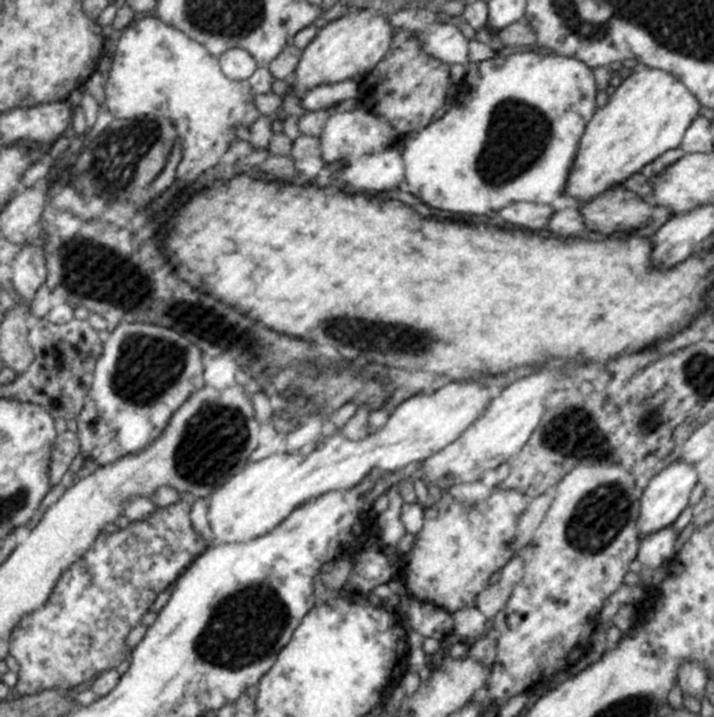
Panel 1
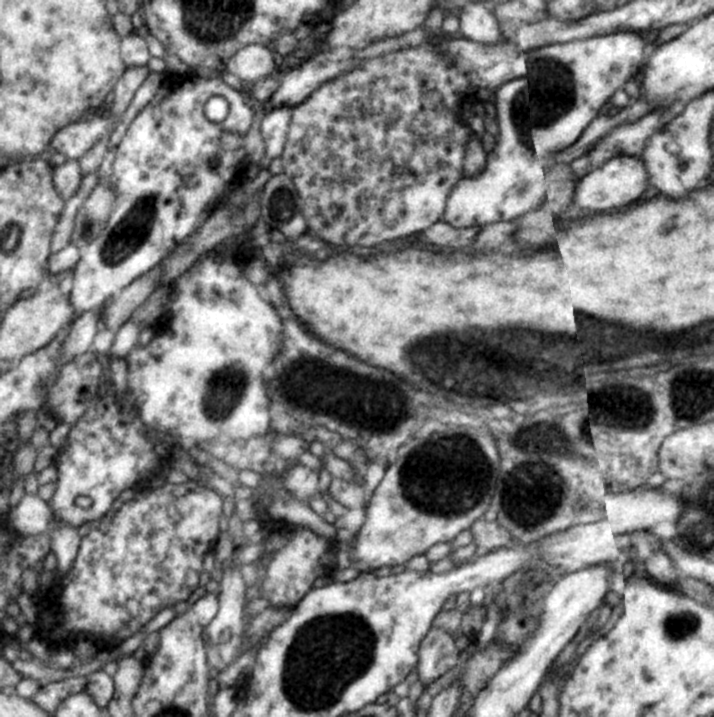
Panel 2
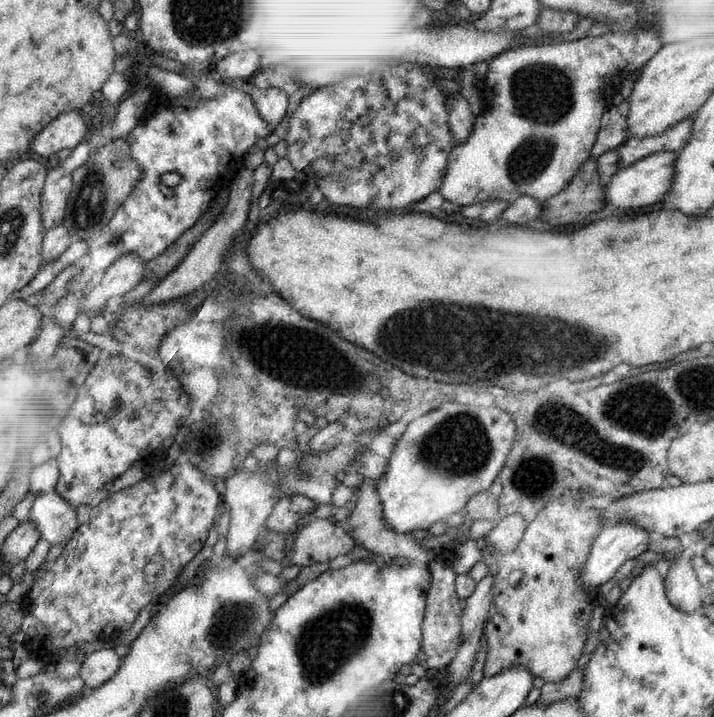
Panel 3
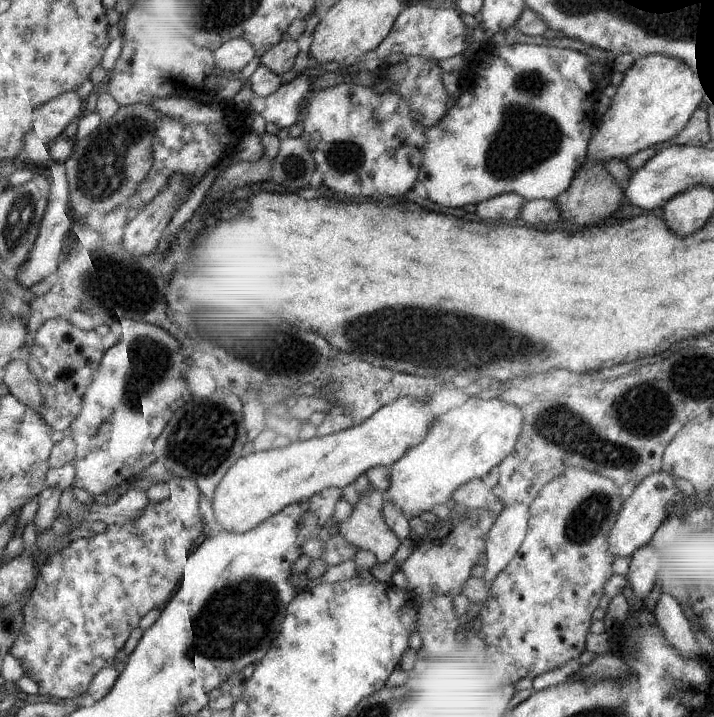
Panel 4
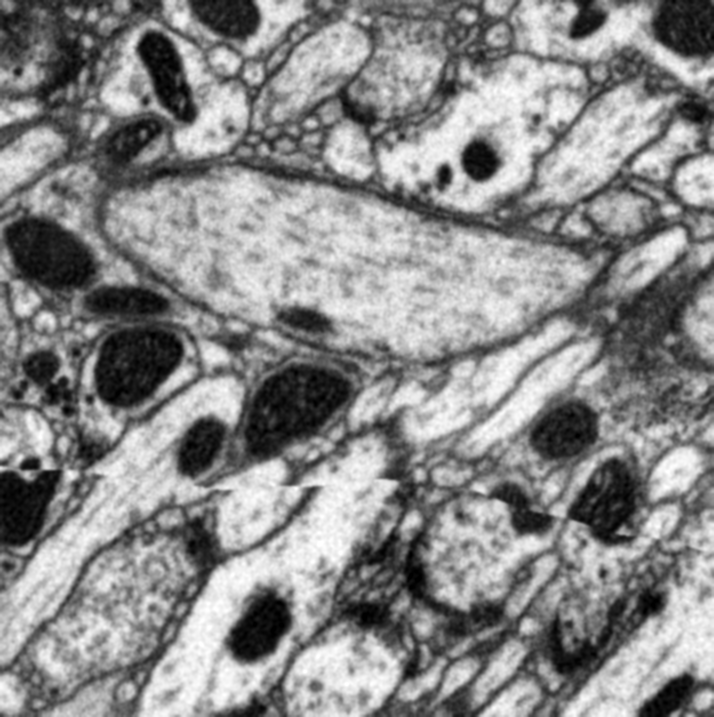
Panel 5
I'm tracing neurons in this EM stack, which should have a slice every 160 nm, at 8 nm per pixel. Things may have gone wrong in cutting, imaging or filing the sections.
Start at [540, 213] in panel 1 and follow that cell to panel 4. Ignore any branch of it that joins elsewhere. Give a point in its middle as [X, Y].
[507, 206]

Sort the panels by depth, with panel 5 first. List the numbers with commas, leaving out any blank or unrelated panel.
5, 1, 4, 3, 2

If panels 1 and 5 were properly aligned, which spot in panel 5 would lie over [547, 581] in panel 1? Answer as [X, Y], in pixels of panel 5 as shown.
[558, 583]

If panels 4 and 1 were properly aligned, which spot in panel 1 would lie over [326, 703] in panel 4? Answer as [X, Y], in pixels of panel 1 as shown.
[328, 711]

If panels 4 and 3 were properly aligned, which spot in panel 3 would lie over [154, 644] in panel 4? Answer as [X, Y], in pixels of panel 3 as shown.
[157, 628]

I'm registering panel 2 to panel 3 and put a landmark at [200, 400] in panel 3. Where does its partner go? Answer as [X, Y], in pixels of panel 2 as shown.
[197, 420]

